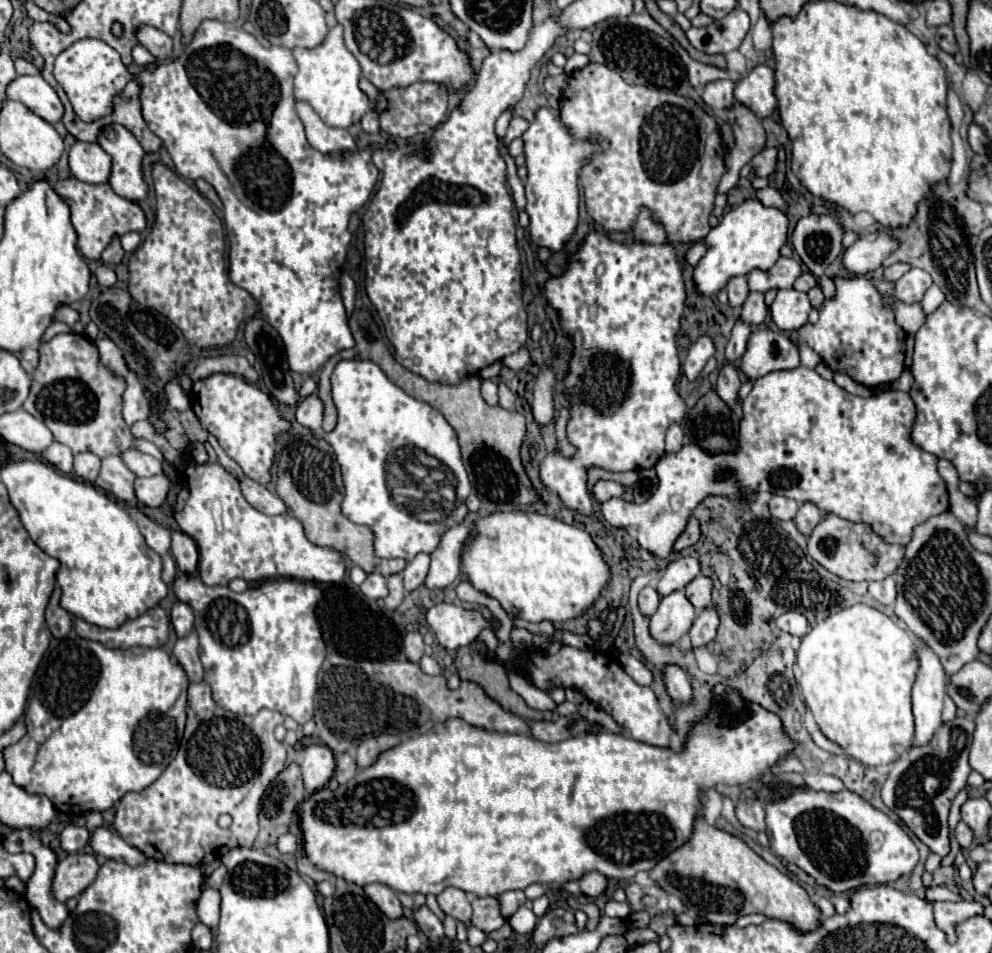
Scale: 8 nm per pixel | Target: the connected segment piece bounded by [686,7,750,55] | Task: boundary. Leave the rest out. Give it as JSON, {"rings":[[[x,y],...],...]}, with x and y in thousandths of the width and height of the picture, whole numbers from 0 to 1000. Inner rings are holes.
{"rings":[[[742,7],[736,16],[720,22],[712,28],[696,28],[692,33],[694,43],[710,56],[736,56],[746,49],[756,30],[756,18],[750,9]]]}

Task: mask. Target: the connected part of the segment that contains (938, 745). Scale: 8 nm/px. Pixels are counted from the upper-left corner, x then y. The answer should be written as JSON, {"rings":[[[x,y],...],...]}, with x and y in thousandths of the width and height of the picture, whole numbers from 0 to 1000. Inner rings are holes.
{"rings":[[[964,752],[956,759],[950,759],[935,782],[921,782],[899,803],[895,817],[889,824],[891,845],[899,849],[915,866],[915,870],[948,899],[958,895],[956,851],[964,832],[974,824],[974,817],[980,809],[976,803],[980,769],[982,757],[976,752]]]}

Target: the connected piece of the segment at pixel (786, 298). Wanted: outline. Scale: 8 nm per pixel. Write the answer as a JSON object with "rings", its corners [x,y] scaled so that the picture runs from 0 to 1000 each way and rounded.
{"rings":[[[786,303],[776,322],[776,331],[778,337],[784,341],[784,345],[802,347],[804,343],[815,339],[817,324],[819,320],[813,307],[802,303]]]}

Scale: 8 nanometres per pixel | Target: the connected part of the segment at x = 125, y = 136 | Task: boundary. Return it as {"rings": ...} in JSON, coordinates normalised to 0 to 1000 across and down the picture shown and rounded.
{"rings":[[[107,131],[99,142],[101,154],[113,165],[113,182],[109,192],[113,198],[131,211],[147,207],[147,192],[143,186],[143,163],[145,156],[125,135],[125,131]]]}

